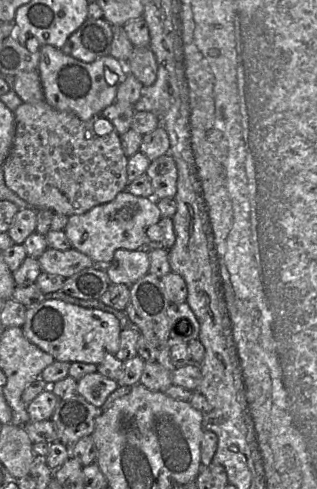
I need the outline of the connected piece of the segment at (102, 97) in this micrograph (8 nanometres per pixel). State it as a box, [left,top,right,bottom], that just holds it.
[38,45,129,121]

